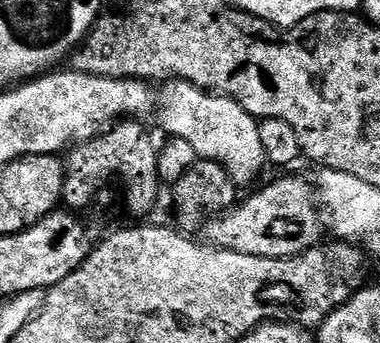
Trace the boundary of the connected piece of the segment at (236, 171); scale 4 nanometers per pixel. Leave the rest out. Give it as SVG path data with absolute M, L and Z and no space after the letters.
M170 78L162 84L159 123L172 138L181 138L193 147L200 160L221 164L225 171L233 171L229 178L234 186L244 189L268 164L263 149L260 122L228 95L196 86L186 79Z

